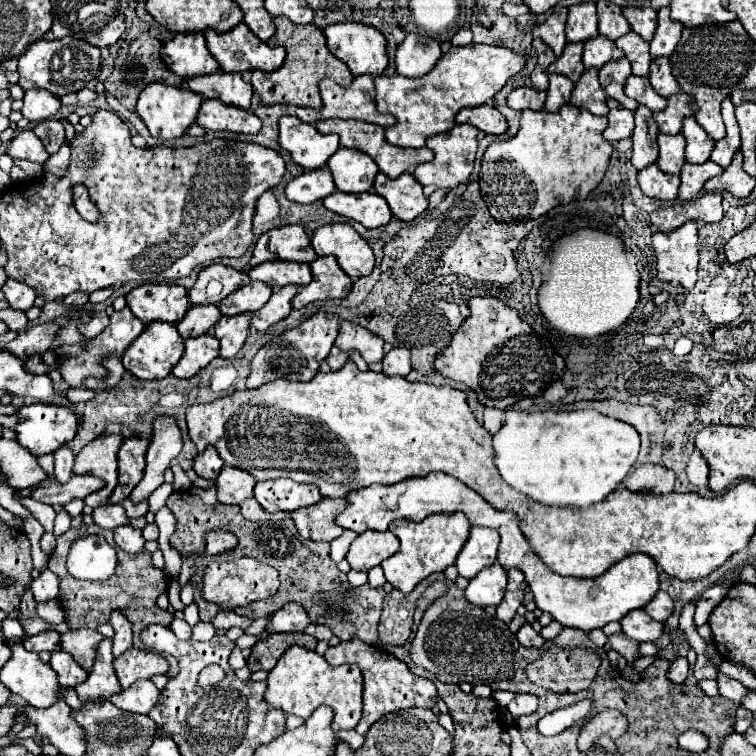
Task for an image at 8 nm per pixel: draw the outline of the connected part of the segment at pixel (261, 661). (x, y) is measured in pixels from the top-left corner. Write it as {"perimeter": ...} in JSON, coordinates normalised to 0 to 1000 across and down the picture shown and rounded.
{"perimeter":[[[361,837],[356,843],[348,843],[335,853],[332,866],[327,872],[327,882],[332,888],[343,888],[343,885],[358,888],[364,882],[366,872],[385,853],[398,853],[409,861],[417,861],[419,845],[406,840],[406,837]]]}

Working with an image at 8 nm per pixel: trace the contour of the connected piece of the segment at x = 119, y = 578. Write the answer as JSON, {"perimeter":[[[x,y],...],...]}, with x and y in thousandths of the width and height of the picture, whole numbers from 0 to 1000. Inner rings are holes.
{"perimeter":[[[120,693],[118,696],[99,697],[99,700],[91,700],[86,702],[83,708],[75,710],[75,724],[73,729],[67,731],[65,737],[65,753],[70,758],[75,758],[81,763],[81,784],[78,784],[78,795],[81,795],[81,803],[86,808],[86,824],[91,827],[91,832],[107,832],[107,829],[118,829],[118,832],[128,832],[134,824],[142,824],[144,821],[144,811],[147,806],[165,806],[171,819],[176,821],[176,854],[181,858],[192,858],[192,853],[187,851],[185,837],[208,824],[208,827],[216,827],[216,829],[224,829],[229,816],[224,808],[216,808],[208,803],[202,803],[202,808],[187,810],[189,803],[200,803],[205,800],[208,790],[216,787],[224,776],[224,763],[218,761],[216,753],[208,753],[202,750],[200,745],[200,731],[197,729],[187,729],[187,731],[168,731],[168,729],[160,729],[157,724],[152,726],[155,729],[155,737],[157,737],[157,747],[155,747],[155,755],[149,758],[147,766],[142,769],[102,769],[99,763],[94,763],[86,753],[86,739],[89,739],[89,729],[91,729],[91,716],[102,713],[102,708],[127,706],[136,708],[144,721],[155,721],[149,716],[149,702],[139,701]],[[184,803],[184,810],[181,810]]]}

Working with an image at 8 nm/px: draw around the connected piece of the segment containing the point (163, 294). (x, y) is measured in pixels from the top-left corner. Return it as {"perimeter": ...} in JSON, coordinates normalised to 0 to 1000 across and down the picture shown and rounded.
{"perimeter":[[[192,374],[168,388],[168,406],[189,427],[234,427],[250,409],[247,385],[229,374]]]}

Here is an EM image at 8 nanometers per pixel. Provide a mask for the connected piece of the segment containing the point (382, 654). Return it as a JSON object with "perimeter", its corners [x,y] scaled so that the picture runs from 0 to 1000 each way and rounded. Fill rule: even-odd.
{"perimeter":[[[467,845],[459,851],[448,851],[446,856],[435,856],[430,864],[430,872],[435,874],[438,882],[448,882],[454,877],[467,877],[467,880],[478,882],[478,890],[480,890],[480,946],[470,962],[470,967],[478,972],[483,972],[485,964],[509,943],[541,938],[541,935],[573,938],[578,933],[578,911],[575,911],[573,901],[565,901],[560,896],[549,896],[533,874],[515,866],[504,856],[485,853],[475,845]]]}

